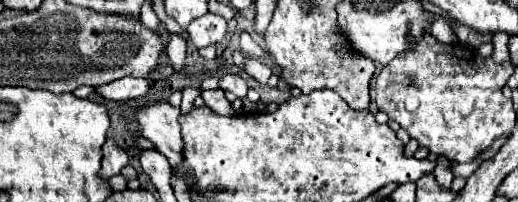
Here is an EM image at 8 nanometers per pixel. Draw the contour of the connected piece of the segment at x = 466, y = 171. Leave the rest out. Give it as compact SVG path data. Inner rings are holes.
M471 162L471 164L453 164L453 166L451 166L451 172L453 172L453 176L469 178L477 168L479 168L477 162Z

